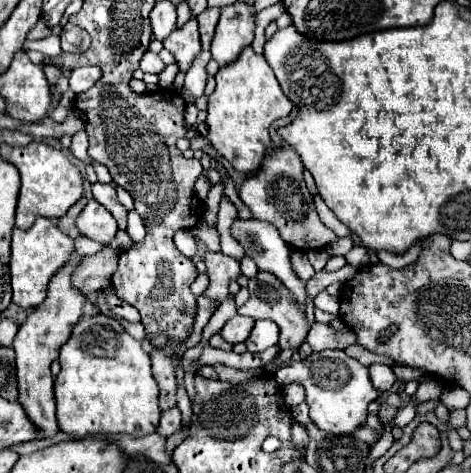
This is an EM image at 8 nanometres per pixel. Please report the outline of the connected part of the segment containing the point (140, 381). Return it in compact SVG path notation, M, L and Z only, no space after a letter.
M93 315L81 317L59 353L61 371L55 377L59 429L73 437L97 433L129 433L145 437L159 427L159 389L151 375L149 355L119 321Z

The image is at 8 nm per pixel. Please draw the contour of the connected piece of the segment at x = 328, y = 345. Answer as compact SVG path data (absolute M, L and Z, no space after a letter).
M315 323L309 331L307 343L313 351L325 351L325 349L345 349L355 343L353 331L335 331L331 325Z

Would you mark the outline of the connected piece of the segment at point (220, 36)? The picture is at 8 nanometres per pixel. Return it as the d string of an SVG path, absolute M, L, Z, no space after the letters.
M233 3L221 9L221 17L215 29L215 37L211 43L211 55L225 67L227 63L235 61L239 53L251 45L253 31L255 31L255 9L249 3Z

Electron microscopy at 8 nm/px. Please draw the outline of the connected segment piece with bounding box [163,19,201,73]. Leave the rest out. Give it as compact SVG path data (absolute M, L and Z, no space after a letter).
M189 19L181 29L175 29L169 37L163 39L163 47L175 55L175 63L179 65L179 71L187 73L193 61L201 53L197 21Z

